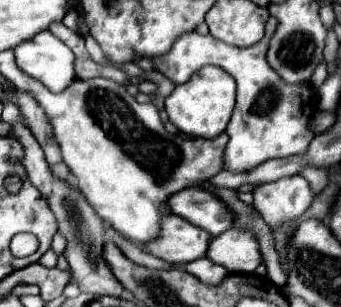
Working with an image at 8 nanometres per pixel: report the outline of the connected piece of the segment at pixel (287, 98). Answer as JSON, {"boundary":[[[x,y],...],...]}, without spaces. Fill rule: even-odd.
{"boundary":[[[269,17],[265,37],[251,47],[233,47],[227,45],[213,35],[201,35],[197,31],[189,31],[181,35],[171,51],[161,57],[153,57],[153,65],[159,73],[171,79],[175,85],[185,83],[195,71],[205,65],[217,65],[227,71],[237,83],[237,105],[233,117],[227,125],[229,143],[225,149],[225,167],[233,171],[247,171],[247,167],[255,167],[267,159],[299,155],[305,153],[311,139],[315,137],[309,129],[309,121],[317,111],[317,95],[313,95],[309,83],[285,83],[271,69],[265,59],[269,49],[269,41],[277,31],[277,21]],[[307,113],[307,117],[305,117]]]}

